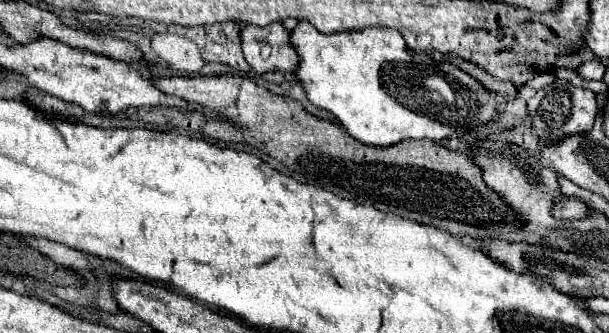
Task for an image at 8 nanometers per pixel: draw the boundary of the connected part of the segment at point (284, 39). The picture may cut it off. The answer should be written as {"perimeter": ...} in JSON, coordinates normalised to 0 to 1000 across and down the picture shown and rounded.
{"perimeter":[[[461,69],[438,81],[402,75],[396,87],[396,147],[406,189],[422,213],[471,213],[488,201],[488,159],[475,129],[475,99]]]}

